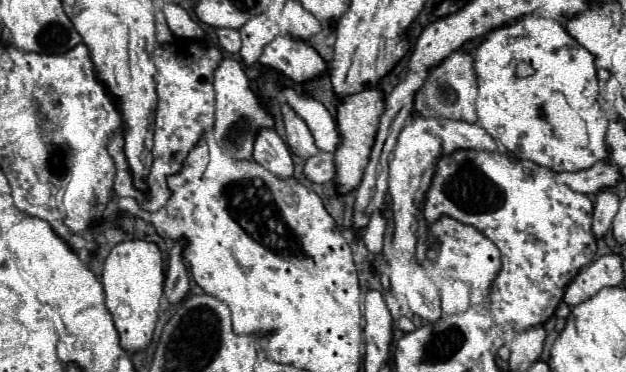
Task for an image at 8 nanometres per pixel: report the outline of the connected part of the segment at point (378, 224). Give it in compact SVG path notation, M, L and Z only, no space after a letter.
M373 213L369 225L363 233L363 241L373 255L383 253L383 231L385 231L385 219L381 217L381 213Z

